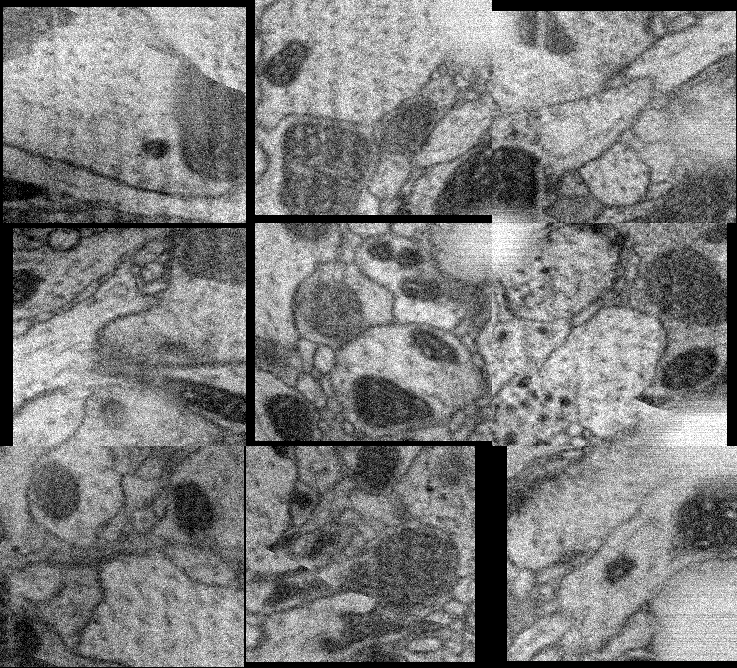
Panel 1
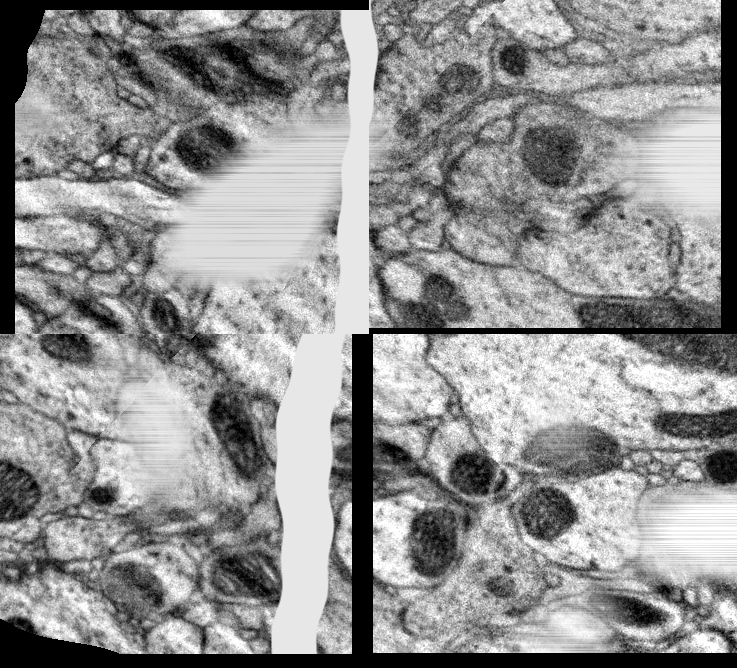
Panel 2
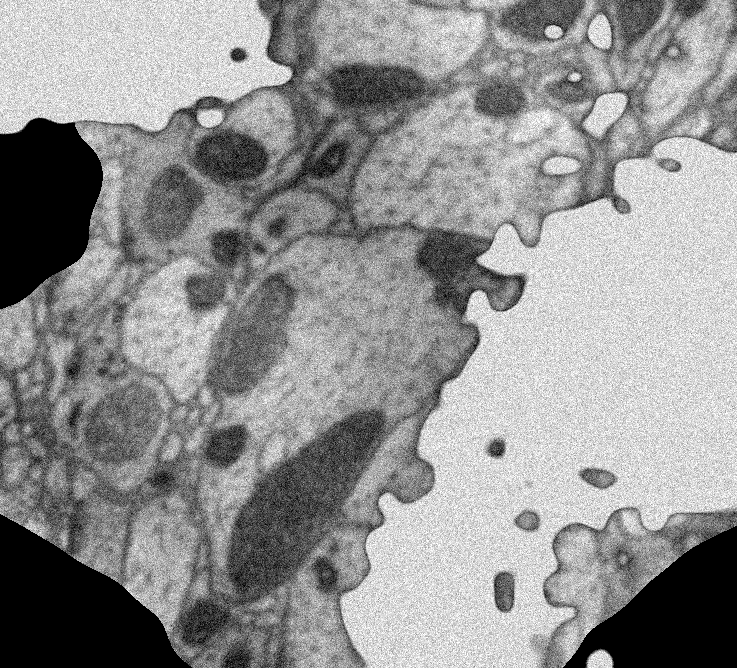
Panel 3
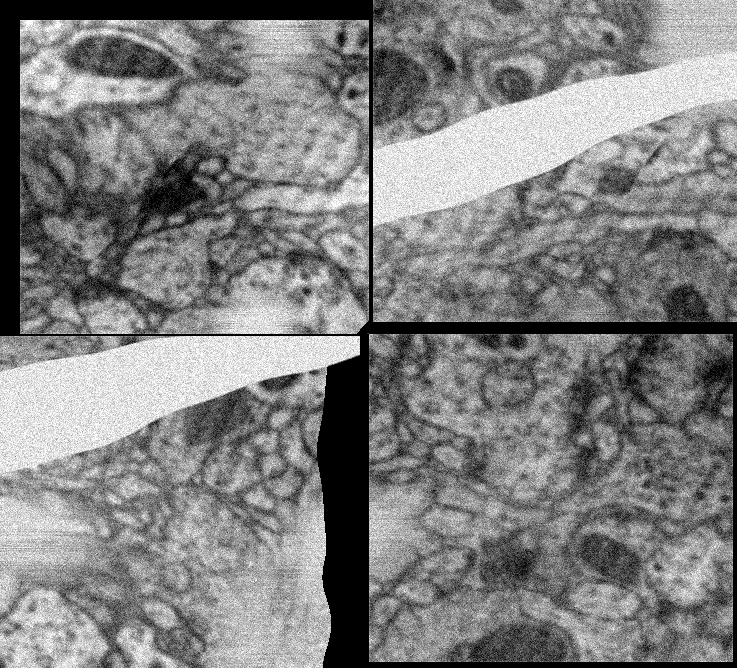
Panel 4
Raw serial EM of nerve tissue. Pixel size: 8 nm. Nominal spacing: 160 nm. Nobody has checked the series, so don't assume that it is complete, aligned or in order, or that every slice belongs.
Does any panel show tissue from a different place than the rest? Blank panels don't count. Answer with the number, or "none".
4

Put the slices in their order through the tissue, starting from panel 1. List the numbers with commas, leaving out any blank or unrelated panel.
1, 3, 2

